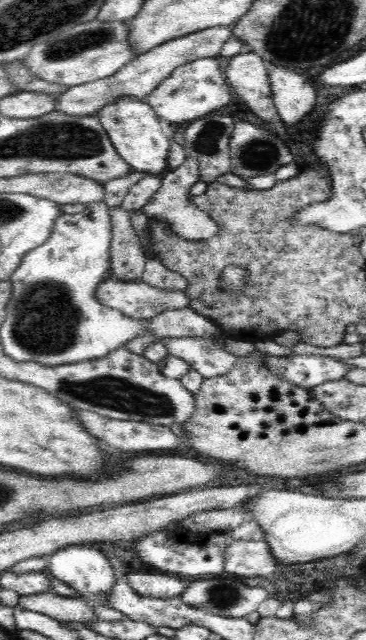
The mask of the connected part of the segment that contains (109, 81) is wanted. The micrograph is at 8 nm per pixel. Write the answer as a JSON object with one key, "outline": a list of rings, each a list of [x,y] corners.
{"outline":[[[211,27],[183,35],[183,37],[175,37],[159,47],[153,47],[145,53],[135,57],[127,65],[124,65],[117,73],[91,81],[83,85],[76,85],[61,93],[58,97],[59,103],[55,110],[61,114],[86,117],[95,116],[103,110],[103,107],[116,103],[121,97],[136,97],[137,100],[146,100],[146,97],[157,89],[157,85],[161,83],[176,67],[185,65],[191,61],[197,61],[207,57],[219,57],[222,47],[232,38],[233,32],[231,27]]]}

